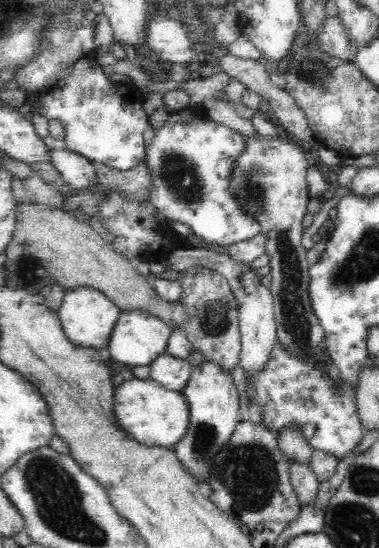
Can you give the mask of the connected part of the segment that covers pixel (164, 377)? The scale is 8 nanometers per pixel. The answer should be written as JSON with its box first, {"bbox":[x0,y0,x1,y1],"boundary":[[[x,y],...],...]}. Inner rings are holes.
{"bbox":[149,354,193,391],"boundary":[[[168,354],[159,356],[149,366],[151,380],[158,382],[165,390],[180,391],[186,388],[193,367],[188,361],[173,358]]]}

